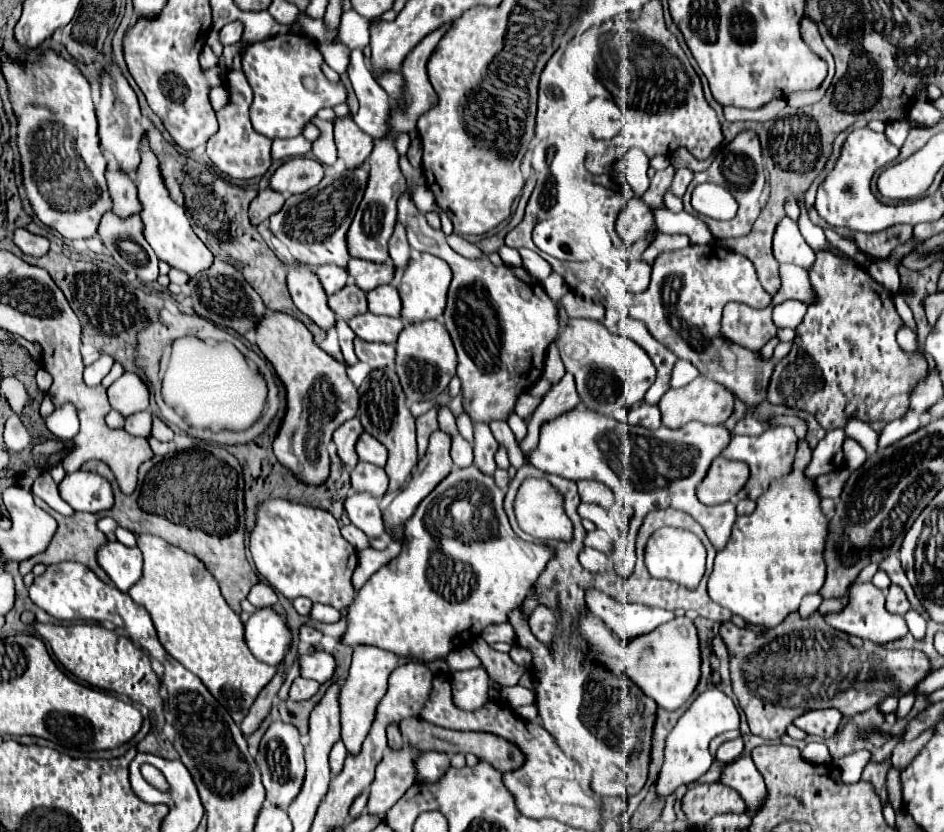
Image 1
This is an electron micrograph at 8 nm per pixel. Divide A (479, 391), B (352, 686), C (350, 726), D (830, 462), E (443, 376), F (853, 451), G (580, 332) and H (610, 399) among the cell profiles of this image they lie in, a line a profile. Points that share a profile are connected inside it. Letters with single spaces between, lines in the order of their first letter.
A
B C
D
E
F
G H

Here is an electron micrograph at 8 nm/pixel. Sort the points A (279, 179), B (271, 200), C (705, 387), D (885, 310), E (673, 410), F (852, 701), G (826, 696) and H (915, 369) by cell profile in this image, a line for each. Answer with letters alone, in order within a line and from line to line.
A
B
C E
D H
F G

